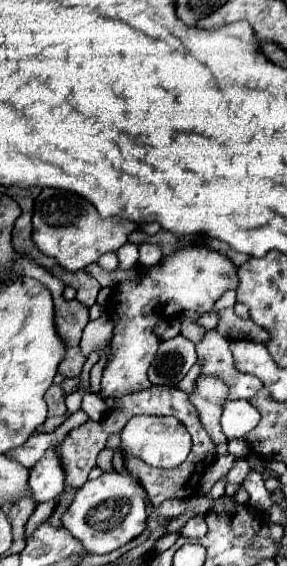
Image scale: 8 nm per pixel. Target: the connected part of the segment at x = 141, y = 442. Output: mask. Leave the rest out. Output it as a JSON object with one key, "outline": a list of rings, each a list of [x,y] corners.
{"outline":[[[134,416],[130,422],[120,430],[120,450],[124,450],[128,456],[136,456],[144,460],[150,466],[162,466],[162,468],[172,468],[178,466],[186,460],[190,454],[190,434],[182,422],[170,416]]]}

